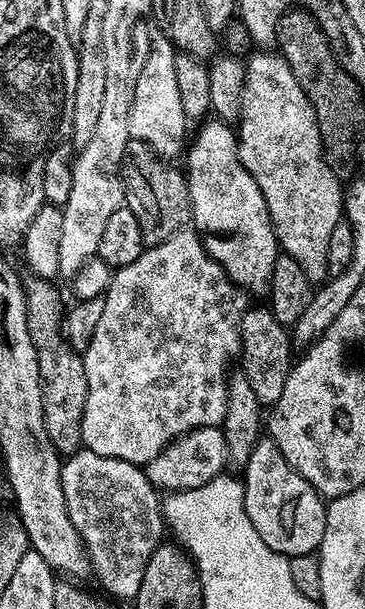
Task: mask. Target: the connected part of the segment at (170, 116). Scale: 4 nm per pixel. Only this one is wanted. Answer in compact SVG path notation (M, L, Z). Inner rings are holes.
M158 22L154 28L148 28L149 54L142 57L131 89L129 134L132 141L145 142L156 157L172 158L184 151L185 140L183 144L183 132L179 128L188 127L189 122L181 110L181 94L177 91L177 74L173 70L177 49L167 33L159 36L163 28ZM155 40L159 40L159 44L155 44ZM151 60L155 60L155 64L151 64Z

